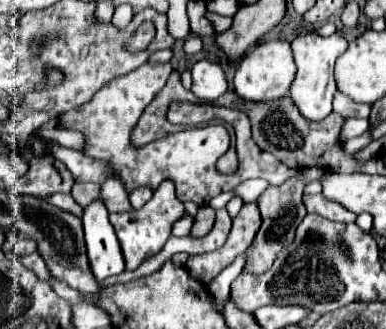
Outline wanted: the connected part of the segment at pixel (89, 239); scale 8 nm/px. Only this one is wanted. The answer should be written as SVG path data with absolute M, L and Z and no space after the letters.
M97 197L91 205L85 207L85 215L81 219L85 227L85 243L91 273L97 281L125 271L121 247L107 213L109 211L105 207L105 201Z

